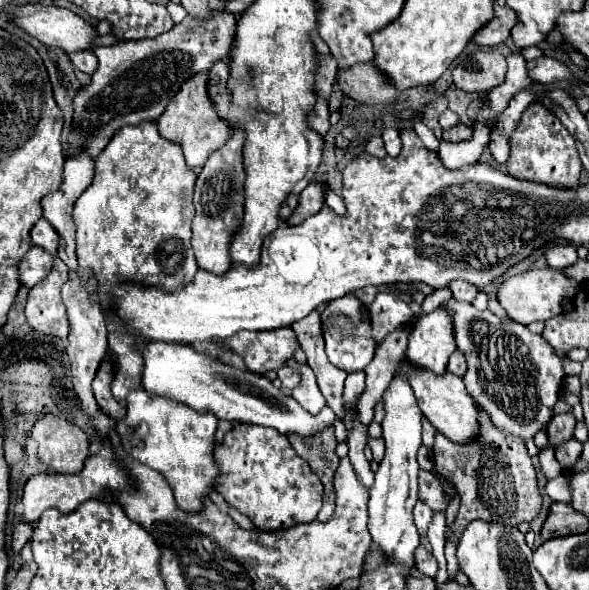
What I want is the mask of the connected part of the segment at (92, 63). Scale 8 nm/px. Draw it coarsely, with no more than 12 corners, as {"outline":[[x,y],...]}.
{"outline":[[92,51],[68,53],[82,73],[94,73],[98,61]]}

